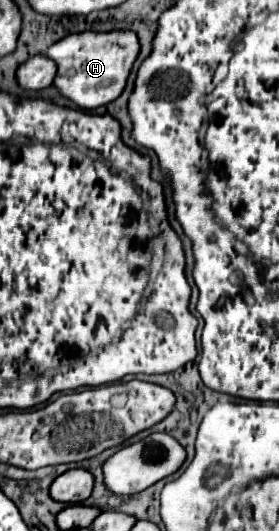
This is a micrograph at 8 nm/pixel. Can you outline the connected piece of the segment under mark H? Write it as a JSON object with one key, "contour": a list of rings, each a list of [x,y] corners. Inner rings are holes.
{"contour":[[[114,30],[114,32],[80,32],[70,34],[48,48],[46,56],[58,64],[58,76],[54,78],[54,86],[62,92],[62,96],[70,98],[80,108],[92,110],[116,100],[126,88],[128,74],[132,64],[140,54],[140,42],[136,32]]]}

